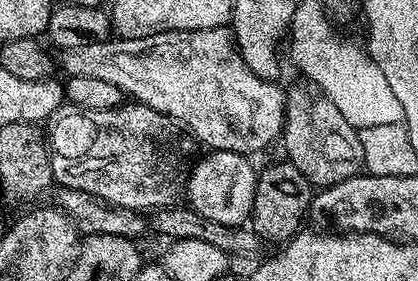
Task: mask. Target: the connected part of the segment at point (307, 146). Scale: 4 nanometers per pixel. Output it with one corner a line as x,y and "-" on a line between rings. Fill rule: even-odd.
287,89
286,118
280,142
284,144
287,161
298,168
313,187
325,188
361,173
364,150
358,128
348,123
332,100
321,92
311,91

